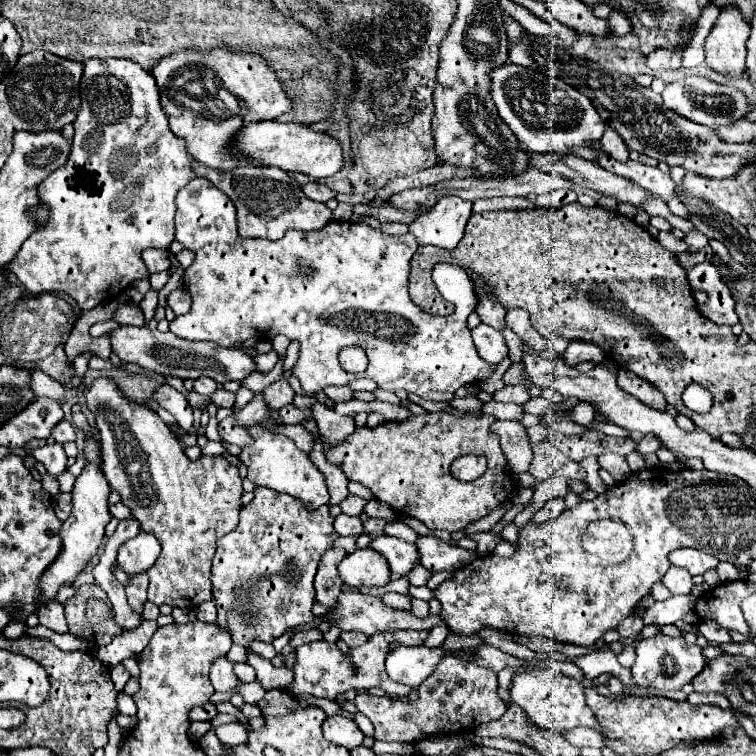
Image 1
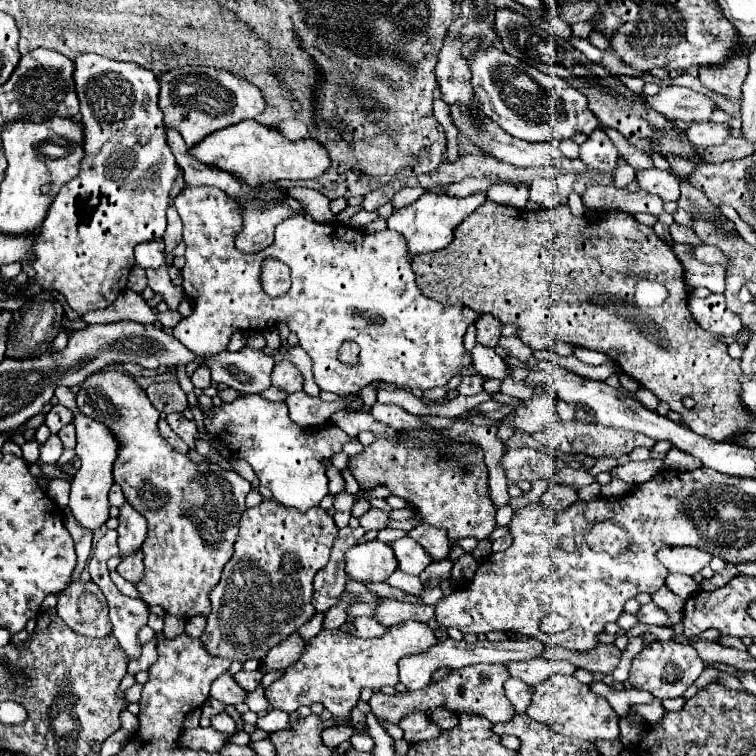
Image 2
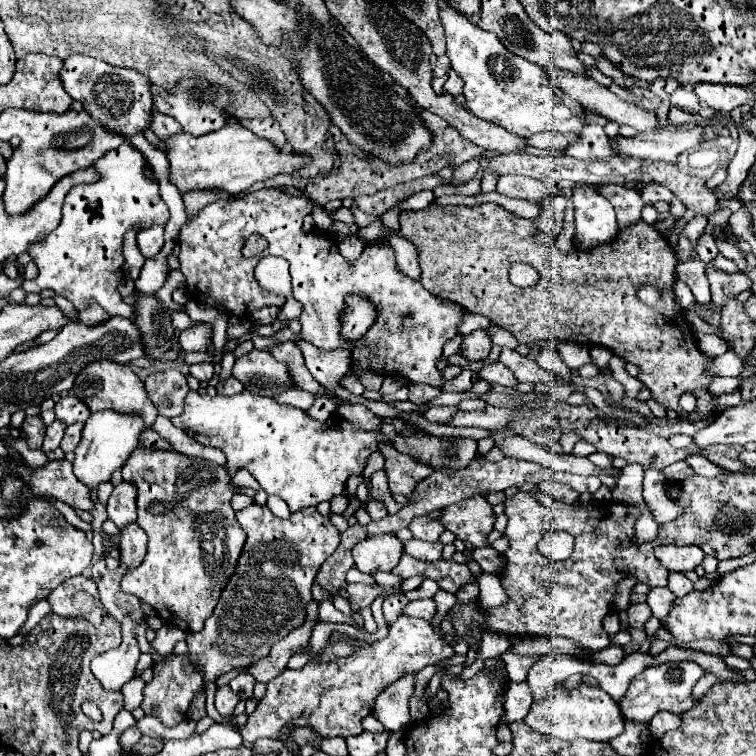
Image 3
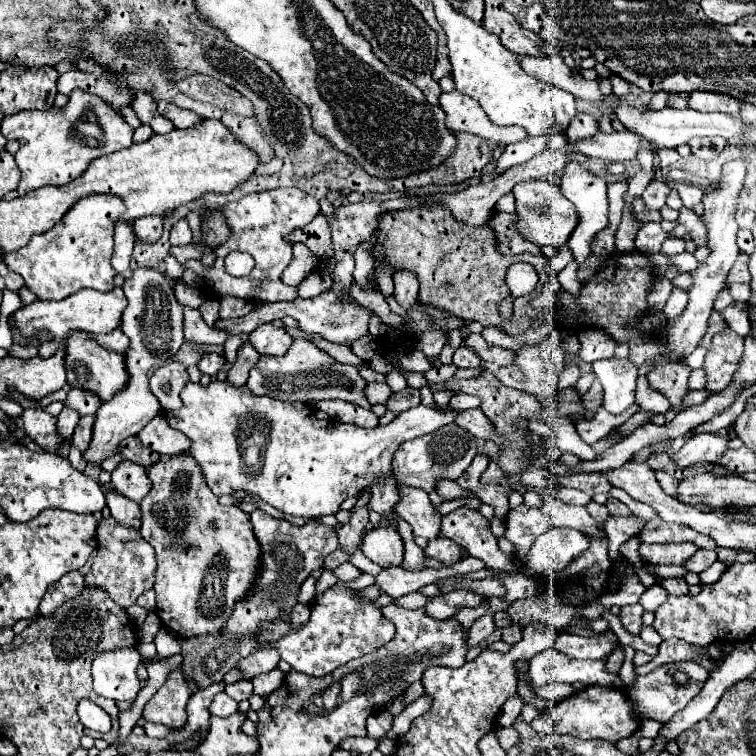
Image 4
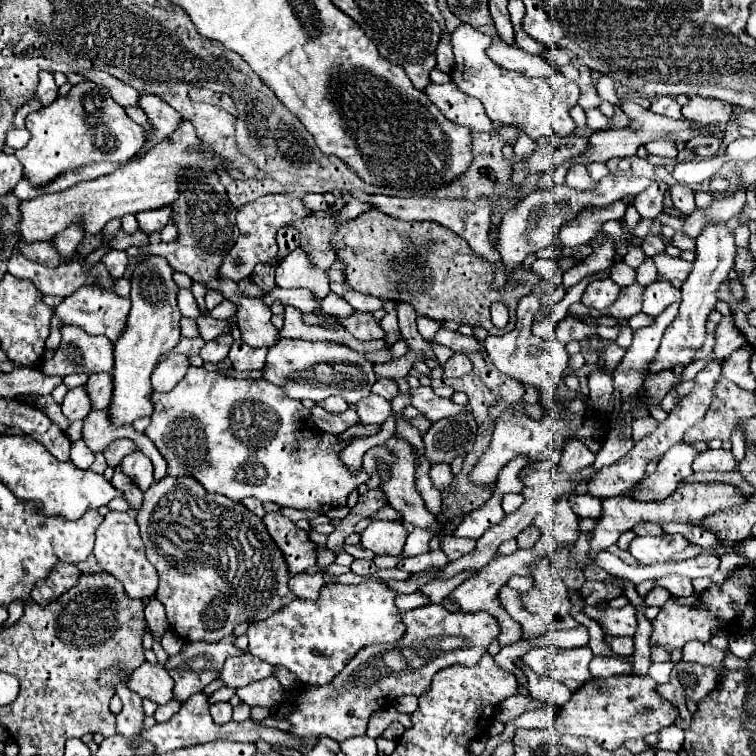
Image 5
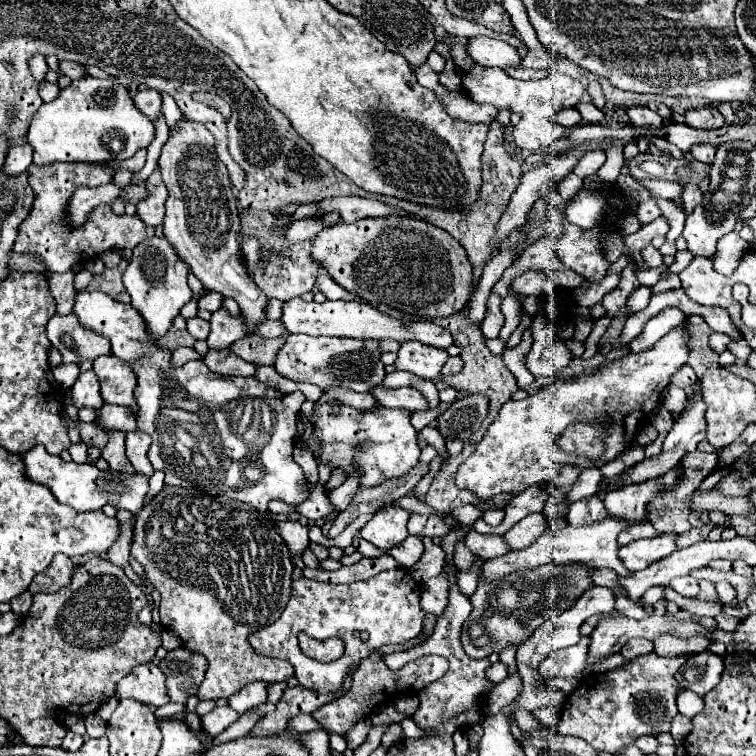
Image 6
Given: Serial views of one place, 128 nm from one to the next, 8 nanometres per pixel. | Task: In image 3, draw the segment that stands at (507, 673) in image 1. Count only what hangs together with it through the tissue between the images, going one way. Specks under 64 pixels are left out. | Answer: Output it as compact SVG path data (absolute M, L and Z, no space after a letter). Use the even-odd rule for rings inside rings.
M508 682L506 694L504 694L504 710L508 724L516 720L524 720L532 706L532 690L526 682Z

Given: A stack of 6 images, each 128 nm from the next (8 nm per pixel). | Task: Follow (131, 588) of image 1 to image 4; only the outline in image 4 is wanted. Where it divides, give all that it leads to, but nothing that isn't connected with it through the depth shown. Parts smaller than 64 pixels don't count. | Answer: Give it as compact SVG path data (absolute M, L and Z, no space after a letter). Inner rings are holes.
M106 492L106 506L112 512L112 518L120 524L132 526L134 530L140 530L140 506L132 504L130 500L124 500L124 496L116 496L114 492Z

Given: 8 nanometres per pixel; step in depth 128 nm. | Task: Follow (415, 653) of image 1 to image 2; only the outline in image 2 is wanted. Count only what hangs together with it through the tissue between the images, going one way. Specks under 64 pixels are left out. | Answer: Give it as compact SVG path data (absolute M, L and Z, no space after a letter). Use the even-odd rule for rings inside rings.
M442 628L436 630L438 642L428 648L426 652L420 654L412 654L412 656L404 656L398 662L398 670L400 670L400 684L404 684L408 690L420 690L424 688L430 680L432 674L438 668L462 668L462 666L472 666L478 662L510 662L510 660L528 660L538 656L544 650L544 644L536 638L532 640L502 640L502 642L490 642L490 640L476 640L476 642L456 642L452 640Z

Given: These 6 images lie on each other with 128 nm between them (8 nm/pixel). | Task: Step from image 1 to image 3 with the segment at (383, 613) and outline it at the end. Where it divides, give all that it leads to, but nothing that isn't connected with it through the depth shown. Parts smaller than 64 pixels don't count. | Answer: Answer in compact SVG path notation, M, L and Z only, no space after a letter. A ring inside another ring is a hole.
M416 600L416 602L408 602L404 606L404 616L414 616L414 618L424 618L424 620L432 620L432 616L436 614L436 604L434 600Z

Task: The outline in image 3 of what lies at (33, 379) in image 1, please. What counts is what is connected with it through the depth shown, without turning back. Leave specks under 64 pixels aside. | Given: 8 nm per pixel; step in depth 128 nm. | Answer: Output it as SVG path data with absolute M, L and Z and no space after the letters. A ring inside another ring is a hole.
M98 412L98 414L92 414L84 422L82 440L76 446L76 450L74 450L74 454L76 454L74 474L78 476L78 480L82 480L88 486L88 490L98 490L100 484L110 482L112 472L122 468L124 460L136 448L142 428L144 428L144 424L140 424L138 416L120 416L118 412Z

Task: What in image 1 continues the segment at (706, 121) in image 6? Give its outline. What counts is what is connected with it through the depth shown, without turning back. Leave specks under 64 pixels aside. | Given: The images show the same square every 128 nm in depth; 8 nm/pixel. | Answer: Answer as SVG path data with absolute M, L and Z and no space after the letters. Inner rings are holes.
M734 4L720 8L720 16L706 38L706 64L722 74L740 76L744 72L748 36L750 24L742 18L740 8L734 8Z

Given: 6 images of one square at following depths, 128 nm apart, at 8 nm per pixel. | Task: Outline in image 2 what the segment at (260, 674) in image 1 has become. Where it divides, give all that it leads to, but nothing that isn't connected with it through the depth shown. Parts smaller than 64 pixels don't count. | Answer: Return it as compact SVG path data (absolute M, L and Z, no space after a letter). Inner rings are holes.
M258 684L258 688L248 696L248 708L252 710L252 712L256 712L256 714L262 714L264 710L266 710L266 706L268 706L268 700L266 700L266 694L264 694L264 686L262 684Z

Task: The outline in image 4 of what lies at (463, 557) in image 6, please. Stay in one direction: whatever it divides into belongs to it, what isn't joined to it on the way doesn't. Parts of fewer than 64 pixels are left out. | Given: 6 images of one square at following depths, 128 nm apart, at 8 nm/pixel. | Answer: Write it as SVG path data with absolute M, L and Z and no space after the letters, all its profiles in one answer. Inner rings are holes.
M412 592L412 594L406 594L406 596L398 598L398 600L394 600L394 604L400 606L400 608L422 608L424 600L426 600L426 596L418 594L418 592Z

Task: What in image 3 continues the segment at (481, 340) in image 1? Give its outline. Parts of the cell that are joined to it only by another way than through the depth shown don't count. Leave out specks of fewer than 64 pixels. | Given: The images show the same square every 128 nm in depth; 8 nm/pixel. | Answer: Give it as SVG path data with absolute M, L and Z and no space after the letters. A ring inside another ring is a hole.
M494 362L494 364L484 364L480 370L478 370L478 376L488 380L490 384L500 384L500 386L516 386L516 378L514 374L500 362Z

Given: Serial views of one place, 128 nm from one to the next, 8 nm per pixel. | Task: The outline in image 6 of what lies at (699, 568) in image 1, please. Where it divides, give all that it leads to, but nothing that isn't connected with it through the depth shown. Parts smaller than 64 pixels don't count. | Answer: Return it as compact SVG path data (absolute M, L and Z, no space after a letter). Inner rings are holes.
M660 534L654 538L642 538L642 540L630 542L628 546L622 546L618 556L630 572L644 570L652 562L672 554L676 550L676 538L678 534Z

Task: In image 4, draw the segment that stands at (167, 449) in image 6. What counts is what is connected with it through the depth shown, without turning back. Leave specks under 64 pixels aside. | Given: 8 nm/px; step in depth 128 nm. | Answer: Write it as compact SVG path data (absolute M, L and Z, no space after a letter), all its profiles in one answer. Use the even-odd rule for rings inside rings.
M114 288L112 292L96 292L96 290L80 290L64 300L36 300L28 306L22 306L10 316L10 328L16 330L22 338L34 338L40 332L52 332L55 340L43 343L39 349L39 356L49 358L58 350L62 336L70 330L82 330L92 334L108 334L112 332L122 318L122 312L128 305L122 288ZM218 380L208 386L188 382L180 398L184 402L182 410L168 412L166 420L192 440L188 454L200 462L216 496L244 488L284 514L302 518L336 514L342 500L356 496L360 486L370 486L372 478L382 478L380 514L390 512L400 498L390 466L396 448L406 440L456 422L454 410L444 412L420 404L398 414L386 426L366 430L332 418L318 420L314 408L302 402L252 396L246 385L232 388L229 382ZM394 514L399 524L399 533L404 542L404 558L401 568L409 571L421 571L425 569L425 557L423 550L415 543L411 526L400 516Z

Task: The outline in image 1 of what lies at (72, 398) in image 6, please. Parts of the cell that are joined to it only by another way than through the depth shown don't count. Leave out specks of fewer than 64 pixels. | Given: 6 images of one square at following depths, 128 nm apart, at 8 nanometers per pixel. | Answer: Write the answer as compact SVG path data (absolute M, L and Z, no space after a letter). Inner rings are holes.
M50 444L50 446L36 448L32 454L38 462L42 462L46 466L46 472L52 474L54 478L58 478L66 470L66 460L68 458L64 454L62 444Z

